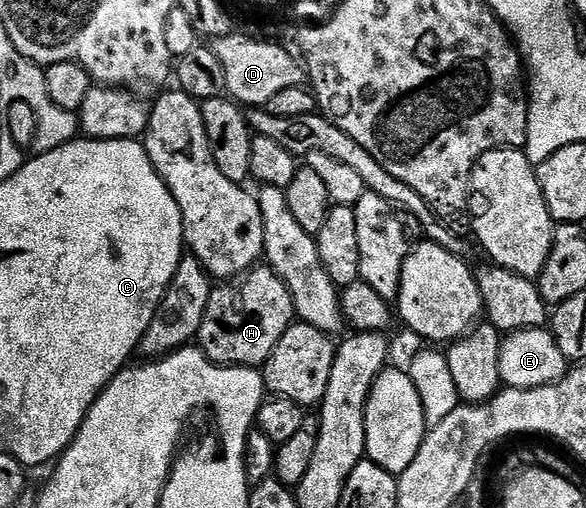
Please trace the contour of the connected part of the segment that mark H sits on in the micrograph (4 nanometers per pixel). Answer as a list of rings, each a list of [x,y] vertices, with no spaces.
[[[266,264],[256,265],[238,280],[214,287],[209,296],[209,308],[205,308],[205,320],[201,320],[198,349],[218,366],[249,366],[261,368],[273,356],[277,340],[285,336],[297,315],[289,288]]]

